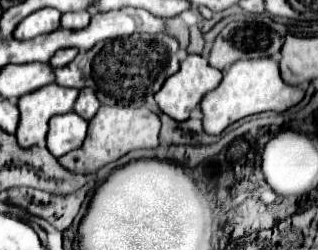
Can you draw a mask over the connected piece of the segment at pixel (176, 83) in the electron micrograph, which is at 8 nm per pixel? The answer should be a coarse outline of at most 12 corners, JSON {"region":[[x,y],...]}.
{"region":[[188,55],[180,71],[154,95],[174,121],[222,81],[202,55]]}

